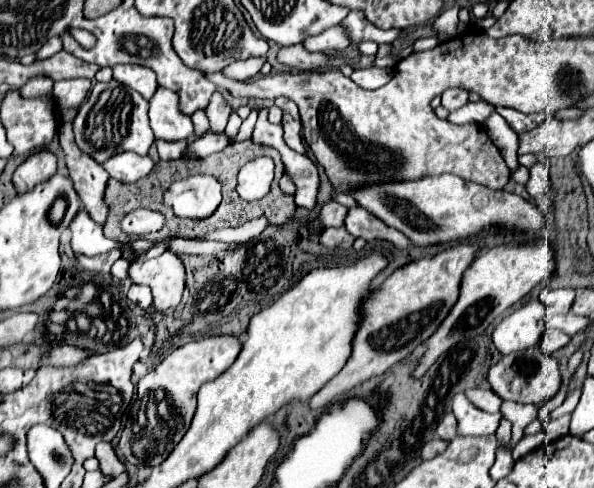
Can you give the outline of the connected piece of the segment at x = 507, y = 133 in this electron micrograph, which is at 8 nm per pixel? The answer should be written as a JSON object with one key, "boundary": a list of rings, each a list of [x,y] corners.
{"boundary":[[[493,112],[483,122],[483,128],[489,134],[489,138],[497,144],[497,148],[501,150],[509,170],[515,170],[519,166],[519,162],[517,162],[517,134],[505,124],[505,120],[501,120],[501,116],[497,112]]]}

